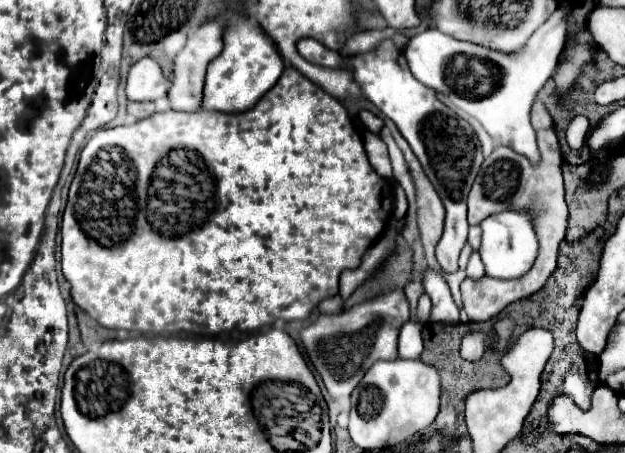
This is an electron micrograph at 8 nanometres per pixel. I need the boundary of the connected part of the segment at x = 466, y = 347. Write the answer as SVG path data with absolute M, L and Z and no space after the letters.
M485 332L465 334L463 340L461 340L461 358L471 360L471 362L475 358L481 358L487 350L487 340L489 340L489 336Z

